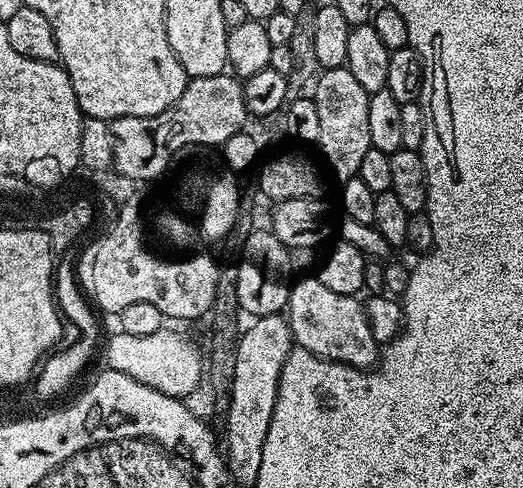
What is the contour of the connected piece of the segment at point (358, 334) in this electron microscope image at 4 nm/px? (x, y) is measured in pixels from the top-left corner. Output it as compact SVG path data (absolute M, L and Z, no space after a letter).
M317 276L298 278L291 283L286 307L295 345L330 362L355 366L357 370L375 367L378 362L378 343L374 332L370 332L364 302L351 294L326 288L326 284L322 284Z

